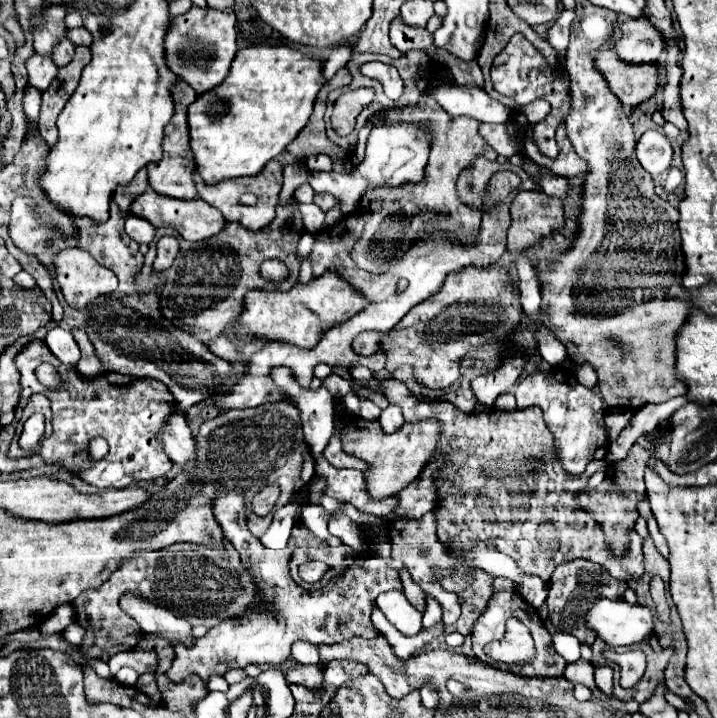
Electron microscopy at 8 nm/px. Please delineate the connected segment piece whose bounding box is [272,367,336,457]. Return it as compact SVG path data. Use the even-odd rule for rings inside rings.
M284 367L280 371L272 371L272 379L286 391L286 399L292 399L300 407L302 423L304 423L304 439L312 451L312 455L322 455L328 441L334 435L334 397L326 387L316 391L300 387Z

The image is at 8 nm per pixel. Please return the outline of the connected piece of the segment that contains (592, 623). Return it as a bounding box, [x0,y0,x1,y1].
[584,599,652,645]

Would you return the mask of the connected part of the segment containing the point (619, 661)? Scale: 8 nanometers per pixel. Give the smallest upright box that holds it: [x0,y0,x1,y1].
[604,650,646,687]

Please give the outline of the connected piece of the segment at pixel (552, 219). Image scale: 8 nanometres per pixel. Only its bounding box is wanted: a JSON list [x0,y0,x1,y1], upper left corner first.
[508,191,564,253]

